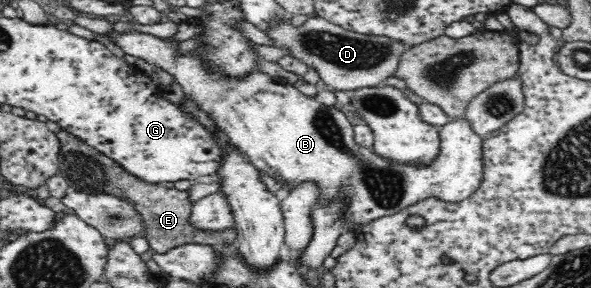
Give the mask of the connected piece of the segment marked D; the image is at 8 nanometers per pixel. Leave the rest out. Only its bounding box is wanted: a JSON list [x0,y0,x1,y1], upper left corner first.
[267,16,409,92]

